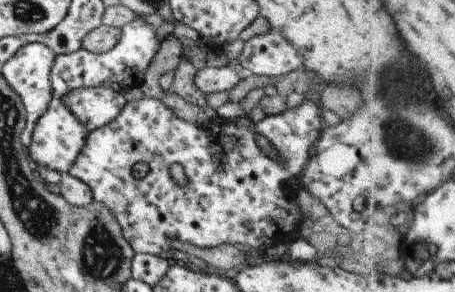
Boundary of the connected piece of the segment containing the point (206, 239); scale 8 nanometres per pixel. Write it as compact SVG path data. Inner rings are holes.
M142 97L126 102L126 105L122 108L118 117L115 117L108 125L90 132L85 139L80 153L78 153L74 163L67 172L72 177L83 181L90 187L94 202L101 201L114 212L120 224L123 236L128 240L128 243L132 246L136 254L152 254L158 256L160 253L166 253L170 248L173 248L170 239L180 239L183 244L192 244L202 249L215 248L220 244L232 244L233 246L242 244L265 251L268 243L292 242L298 238L300 215L304 214L296 205L296 191L292 190L288 180L292 177L297 177L298 172L302 171L304 166L314 161L313 148L325 124L321 116L318 115L316 105L304 101L298 107L292 108L291 110L284 109L284 111L280 113L266 115L264 119L260 120L256 125L257 132L268 139L271 146L276 150L276 153L278 153L279 158L274 159L265 155L262 149L255 143L254 132L250 129L238 127L235 121L226 121L218 118L214 120L214 129L210 131L210 129L206 129L206 127L203 128L199 124L185 122L179 117L176 117L175 113L172 113L172 110L165 106L159 99ZM136 163L146 163L146 165L148 165L148 172L142 179L136 179L134 173L132 173L132 169L134 169ZM172 163L184 165L184 169L186 169L186 185L184 185L184 187L180 187L176 182L173 182L172 175L170 175L170 165L172 165Z

